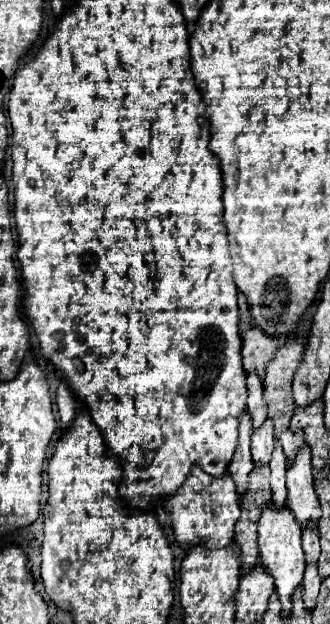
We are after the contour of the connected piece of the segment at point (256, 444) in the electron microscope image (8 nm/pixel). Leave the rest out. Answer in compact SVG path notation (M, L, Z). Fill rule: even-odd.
M266 419L252 433L252 459L256 463L268 463L274 449L274 425L272 419Z

